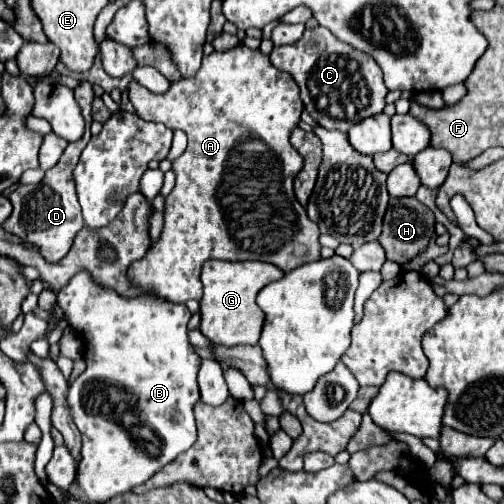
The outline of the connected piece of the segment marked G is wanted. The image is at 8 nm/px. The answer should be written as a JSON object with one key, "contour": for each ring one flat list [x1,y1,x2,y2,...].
{"contour":[[204,262,200,276,204,284,204,296,200,300,200,332,208,340,224,346,258,344,264,316,260,316,260,308,256,308,256,296,264,286,280,280,282,276,284,272,268,262]]}

